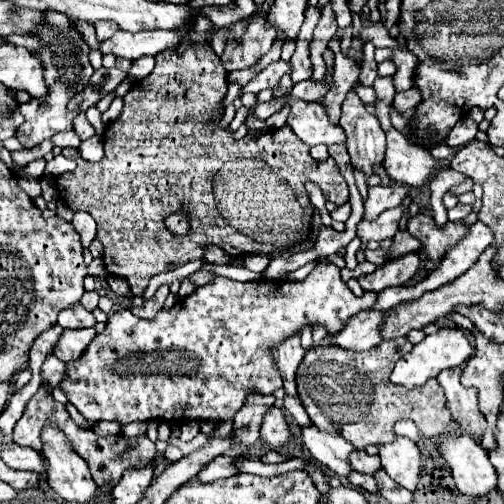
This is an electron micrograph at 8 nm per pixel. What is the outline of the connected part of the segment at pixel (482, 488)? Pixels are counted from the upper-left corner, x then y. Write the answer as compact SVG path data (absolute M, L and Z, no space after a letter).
M441 436L439 448L463 494L483 498L497 488L497 472L489 462L489 454L471 436Z

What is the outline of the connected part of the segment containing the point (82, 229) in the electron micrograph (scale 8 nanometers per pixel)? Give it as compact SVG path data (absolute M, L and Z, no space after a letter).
M75 212L75 216L73 216L71 222L73 222L77 234L81 236L83 246L87 248L87 246L91 244L91 240L95 238L95 232L97 232L97 224L95 224L95 220L93 220L91 214L87 214L87 212Z

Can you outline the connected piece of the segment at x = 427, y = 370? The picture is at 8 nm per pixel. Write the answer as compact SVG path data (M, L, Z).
M441 328L439 332L425 336L423 342L415 344L413 350L409 354L405 354L395 364L395 368L391 372L391 382L397 384L397 386L403 386L407 390L423 386L429 378L435 378L441 370L463 366L471 358L471 352L473 352L473 346L469 344L463 330L459 330L459 328Z

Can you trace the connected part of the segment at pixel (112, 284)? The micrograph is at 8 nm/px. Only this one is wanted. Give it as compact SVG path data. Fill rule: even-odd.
M107 274L107 284L109 284L109 288L111 288L111 290L113 290L117 296L131 296L127 282L125 282L123 278L119 278L119 276Z

